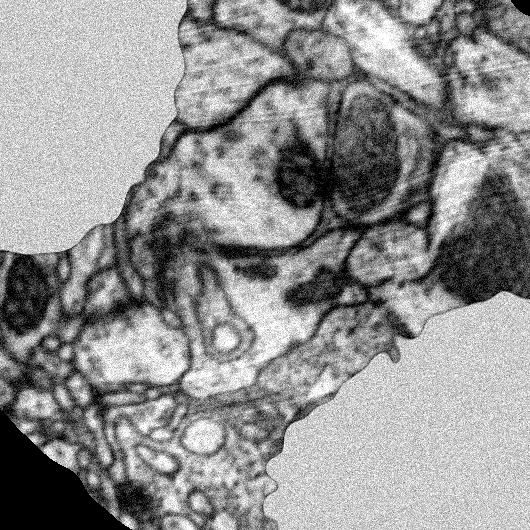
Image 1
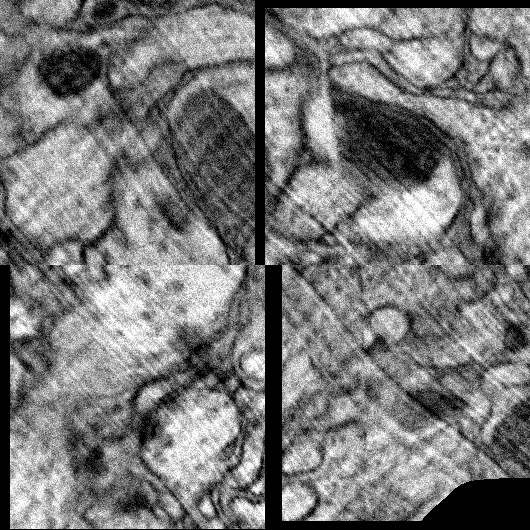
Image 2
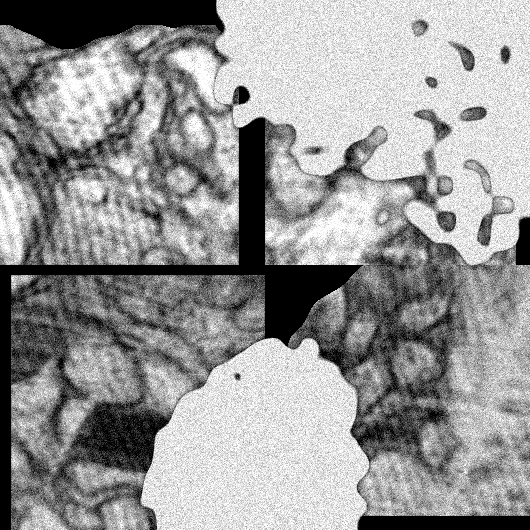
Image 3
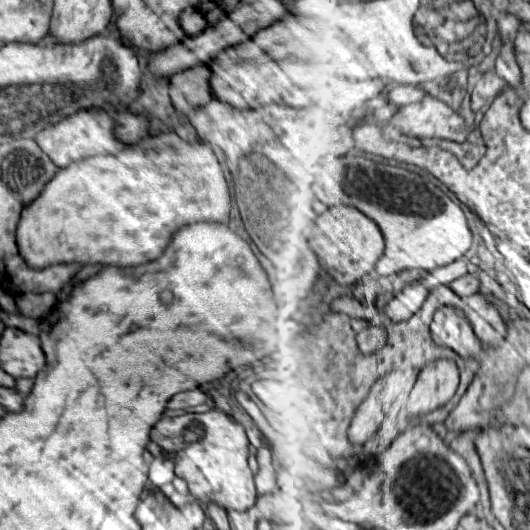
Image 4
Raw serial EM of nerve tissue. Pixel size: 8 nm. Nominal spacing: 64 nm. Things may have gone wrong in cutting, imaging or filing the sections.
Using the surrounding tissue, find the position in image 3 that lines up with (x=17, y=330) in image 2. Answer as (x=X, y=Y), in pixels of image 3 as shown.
(x=420, y=347)

